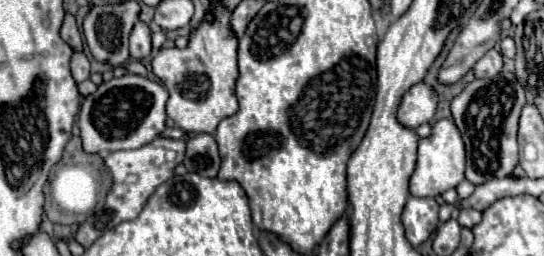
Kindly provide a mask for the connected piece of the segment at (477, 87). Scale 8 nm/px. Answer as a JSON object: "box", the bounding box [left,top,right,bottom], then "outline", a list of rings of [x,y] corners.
{"box":[452,72,526,186],"outline":[[[500,72],[494,78],[474,80],[452,100],[452,116],[466,144],[466,178],[480,186],[492,178],[512,176],[518,166],[518,118],[526,104],[524,88],[510,72]]]}

